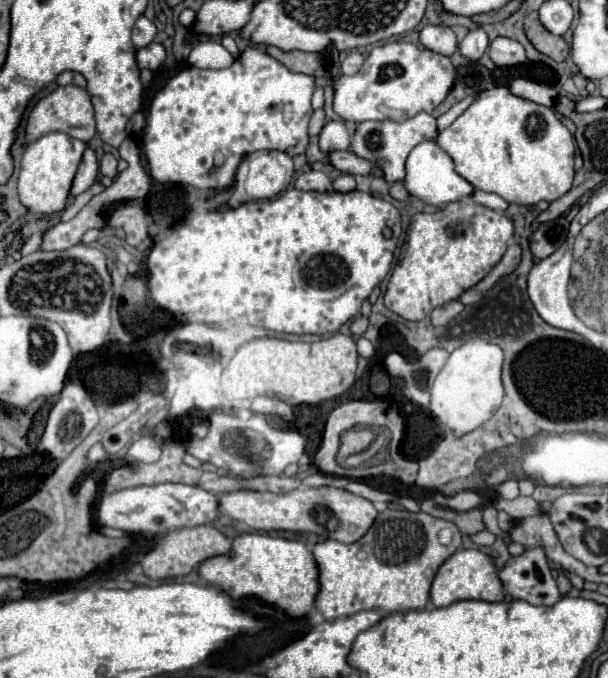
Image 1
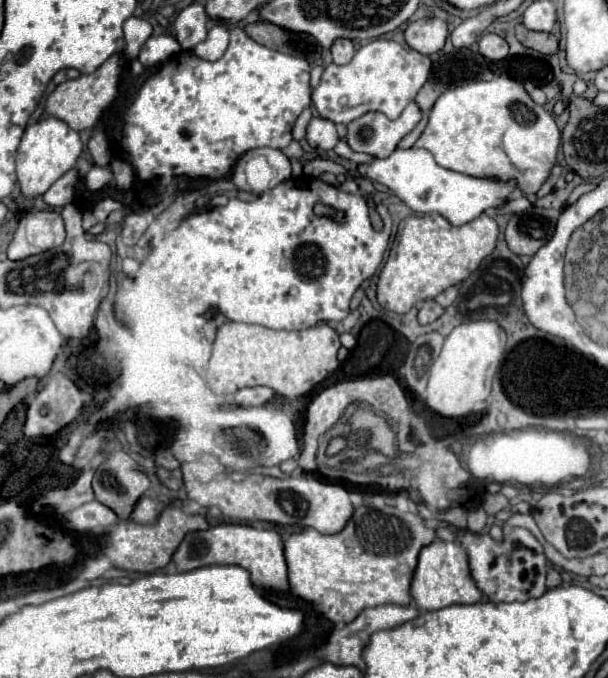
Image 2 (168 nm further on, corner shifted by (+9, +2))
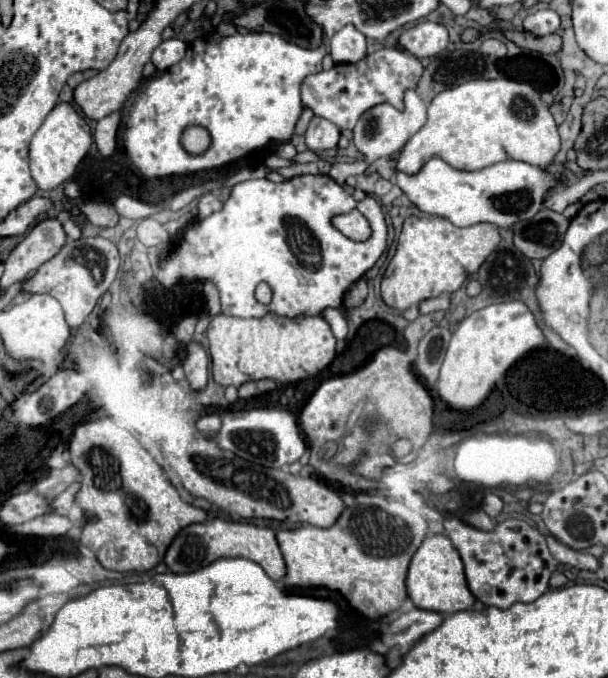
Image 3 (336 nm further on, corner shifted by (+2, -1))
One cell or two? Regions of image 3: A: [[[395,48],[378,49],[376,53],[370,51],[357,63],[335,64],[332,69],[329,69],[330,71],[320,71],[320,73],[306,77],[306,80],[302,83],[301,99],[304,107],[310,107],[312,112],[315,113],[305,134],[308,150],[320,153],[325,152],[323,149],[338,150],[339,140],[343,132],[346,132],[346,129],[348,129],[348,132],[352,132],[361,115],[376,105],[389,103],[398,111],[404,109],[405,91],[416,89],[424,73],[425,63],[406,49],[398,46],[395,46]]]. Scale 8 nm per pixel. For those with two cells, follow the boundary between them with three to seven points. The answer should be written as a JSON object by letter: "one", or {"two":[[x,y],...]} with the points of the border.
{"A":{"two":[[315,116],[327,118],[343,131]]}}

